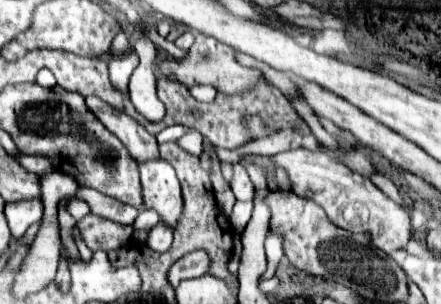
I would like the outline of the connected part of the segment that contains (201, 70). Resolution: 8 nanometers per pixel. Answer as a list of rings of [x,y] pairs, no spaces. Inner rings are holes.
[[[196,34],[194,44],[188,50],[188,56],[184,60],[166,60],[162,62],[162,74],[176,78],[178,82],[190,86],[194,82],[200,84],[210,84],[218,90],[224,90],[226,94],[234,94],[240,90],[246,90],[248,86],[252,86],[252,82],[256,82],[258,78],[262,78],[262,74],[254,68],[244,68],[234,60],[234,50],[230,46],[224,46],[222,42],[216,42],[216,38],[206,36],[206,34]]]

